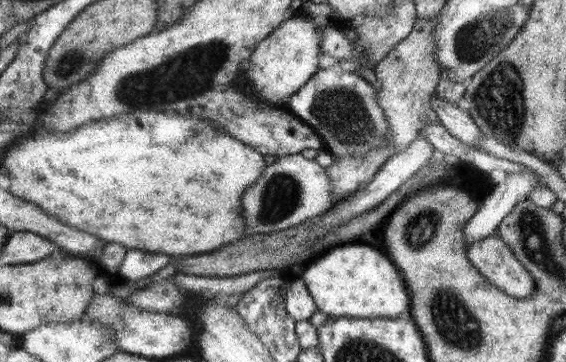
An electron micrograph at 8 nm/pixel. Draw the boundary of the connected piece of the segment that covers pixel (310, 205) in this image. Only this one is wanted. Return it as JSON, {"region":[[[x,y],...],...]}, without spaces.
{"region":[[[301,154],[287,155],[281,158],[273,159],[273,162],[267,165],[263,170],[261,178],[253,183],[246,191],[243,191],[243,216],[244,232],[247,235],[259,233],[272,233],[282,231],[291,227],[296,227],[306,220],[313,217],[327,214],[334,204],[331,203],[329,175],[323,166],[313,160],[307,160]]]}

